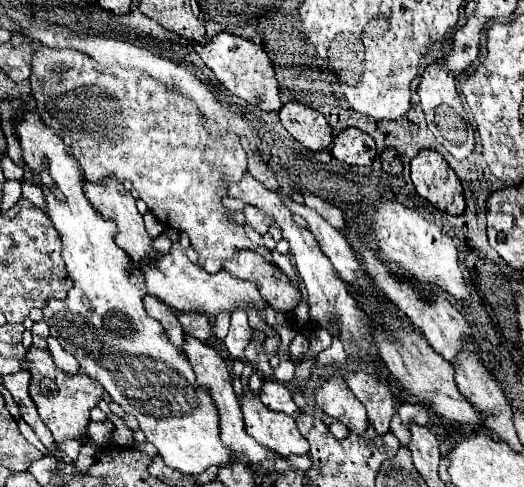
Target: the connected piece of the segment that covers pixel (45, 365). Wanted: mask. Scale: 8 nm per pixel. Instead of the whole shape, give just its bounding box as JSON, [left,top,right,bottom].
[26,346,102,444]

